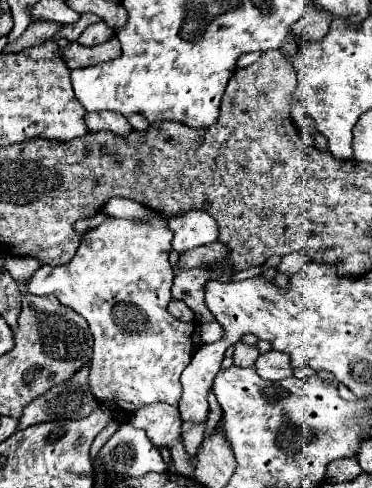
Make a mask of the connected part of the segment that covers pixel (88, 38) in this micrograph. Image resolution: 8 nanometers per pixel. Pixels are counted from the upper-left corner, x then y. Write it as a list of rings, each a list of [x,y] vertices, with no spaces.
[[[98,21],[98,23],[90,25],[82,33],[82,37],[78,39],[78,43],[82,43],[82,45],[100,45],[100,43],[108,41],[112,35],[114,35],[114,31],[104,21]]]

